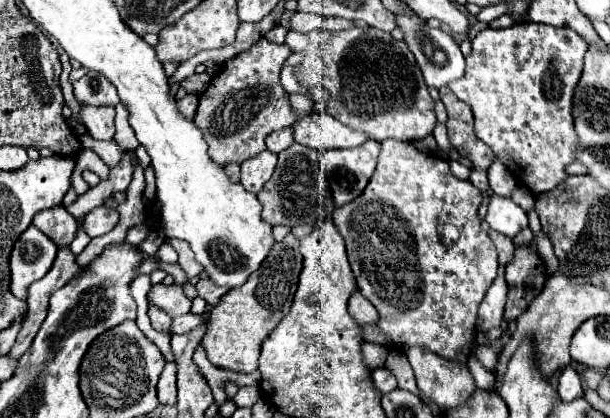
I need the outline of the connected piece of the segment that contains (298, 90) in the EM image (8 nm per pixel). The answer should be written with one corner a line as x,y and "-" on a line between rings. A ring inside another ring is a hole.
291,68
281,70
281,86
287,94
305,94
307,92
307,88
303,88
303,86
299,86
299,82
295,82

